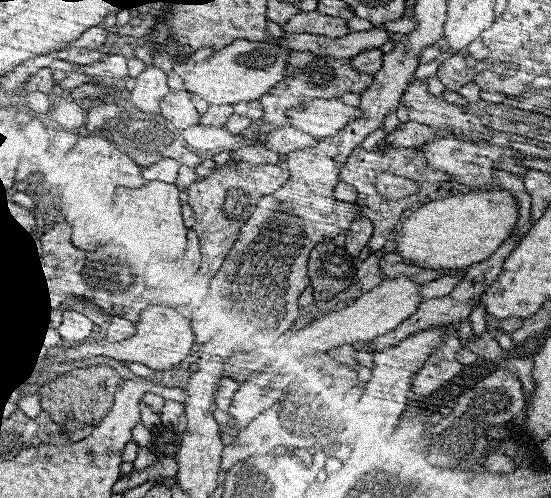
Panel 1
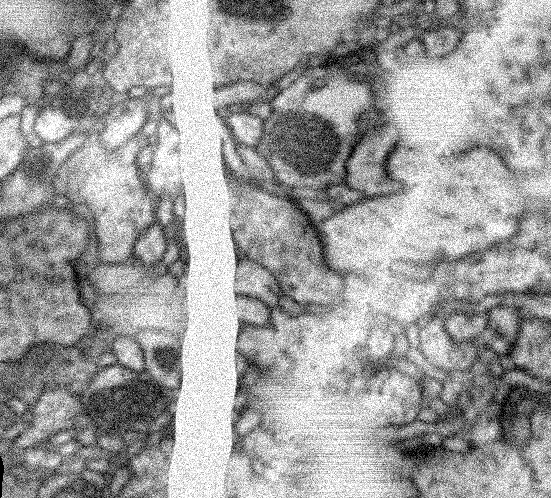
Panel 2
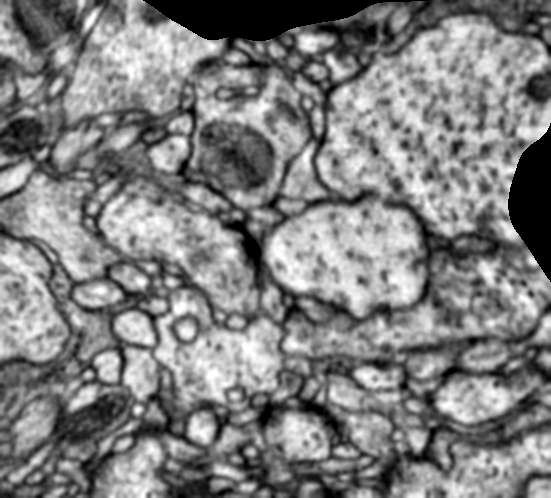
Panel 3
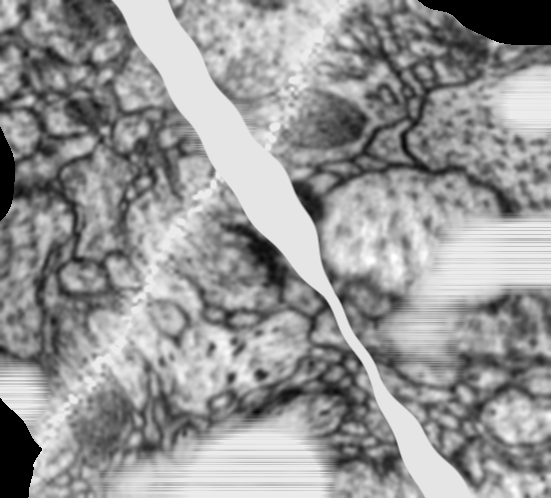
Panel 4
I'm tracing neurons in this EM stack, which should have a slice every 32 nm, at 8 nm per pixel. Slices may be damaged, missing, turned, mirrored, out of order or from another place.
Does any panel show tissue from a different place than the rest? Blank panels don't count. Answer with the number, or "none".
1

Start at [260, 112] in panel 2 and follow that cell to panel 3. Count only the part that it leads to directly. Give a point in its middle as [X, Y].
[187, 121]

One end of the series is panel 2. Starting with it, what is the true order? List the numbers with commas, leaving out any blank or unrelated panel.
2, 4, 3

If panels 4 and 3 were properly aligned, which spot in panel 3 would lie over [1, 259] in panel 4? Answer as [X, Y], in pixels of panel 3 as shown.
[6, 296]

